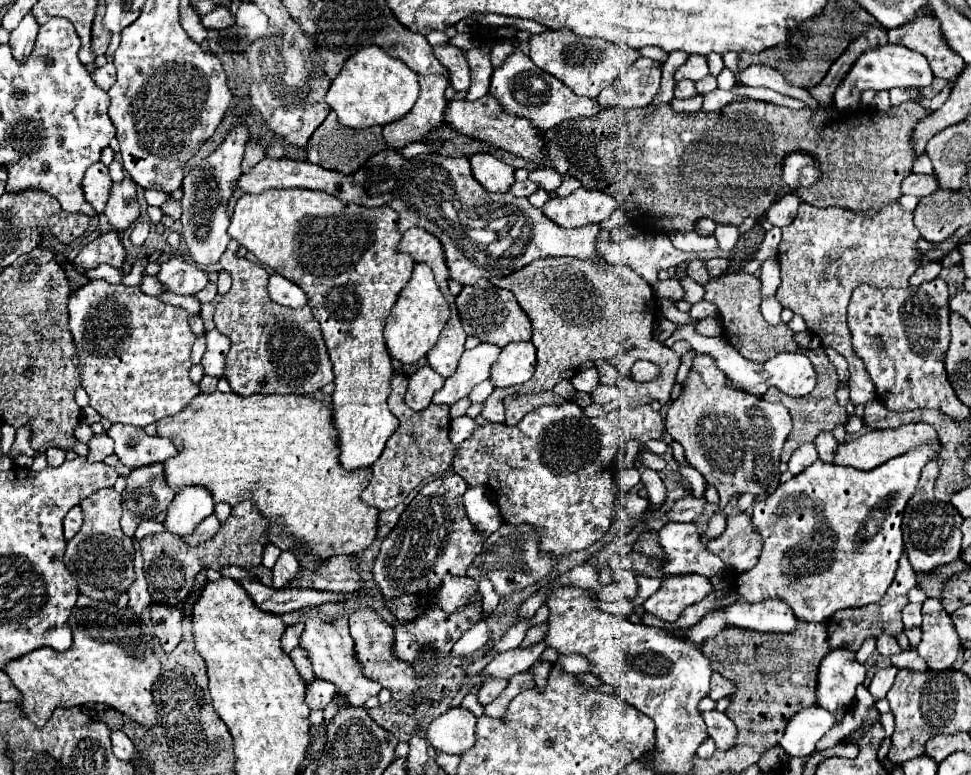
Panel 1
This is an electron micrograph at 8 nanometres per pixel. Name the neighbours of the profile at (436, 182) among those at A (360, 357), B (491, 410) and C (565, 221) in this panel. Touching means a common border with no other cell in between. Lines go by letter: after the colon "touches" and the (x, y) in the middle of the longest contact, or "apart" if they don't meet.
A: touches (396, 218)
B: touches (549, 258)
C: touches (565, 227)

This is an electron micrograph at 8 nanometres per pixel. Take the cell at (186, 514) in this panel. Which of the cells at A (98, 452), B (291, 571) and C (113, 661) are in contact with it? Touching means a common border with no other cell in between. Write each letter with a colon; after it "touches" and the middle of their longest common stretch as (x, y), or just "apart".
A: apart
B: apart
C: apart

